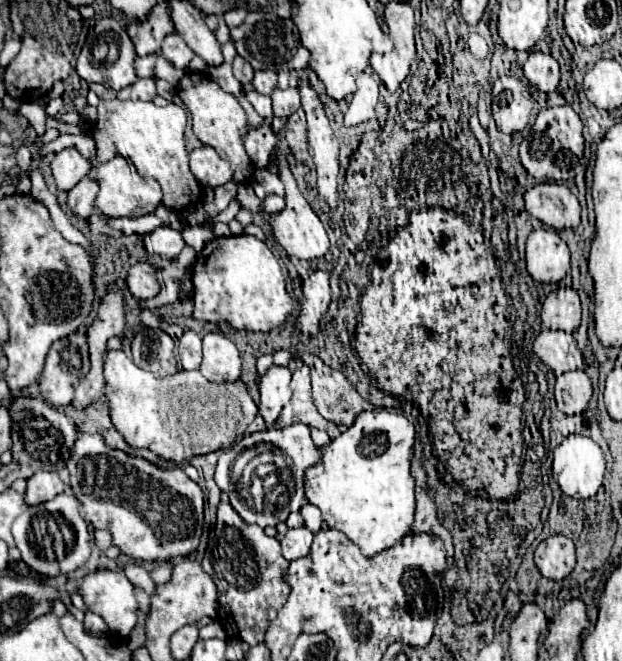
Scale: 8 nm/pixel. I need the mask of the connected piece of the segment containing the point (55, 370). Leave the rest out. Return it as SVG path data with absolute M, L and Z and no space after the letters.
M76 332L50 348L40 374L40 394L52 406L68 406L74 400L74 386L90 370L86 336Z

